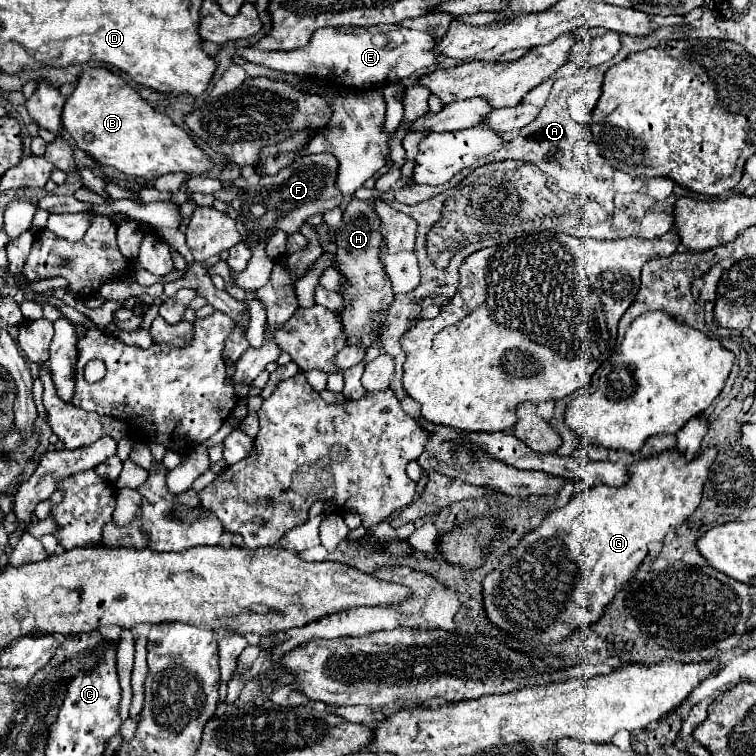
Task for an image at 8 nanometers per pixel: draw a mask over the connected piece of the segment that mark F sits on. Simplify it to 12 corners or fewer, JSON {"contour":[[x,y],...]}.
{"contour":[[302,155],[232,201],[252,259],[236,285],[266,285],[276,229],[342,203],[336,159]]}

